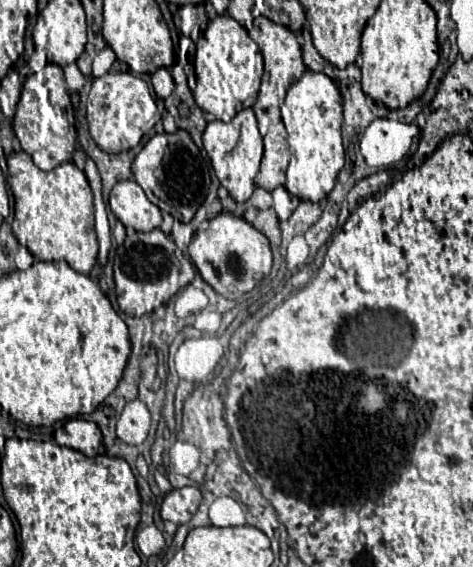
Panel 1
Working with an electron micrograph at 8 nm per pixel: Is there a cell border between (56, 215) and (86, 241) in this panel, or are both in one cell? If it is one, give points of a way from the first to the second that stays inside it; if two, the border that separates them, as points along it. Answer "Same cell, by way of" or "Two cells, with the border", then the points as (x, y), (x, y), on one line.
Same cell, by way of (71, 233)

